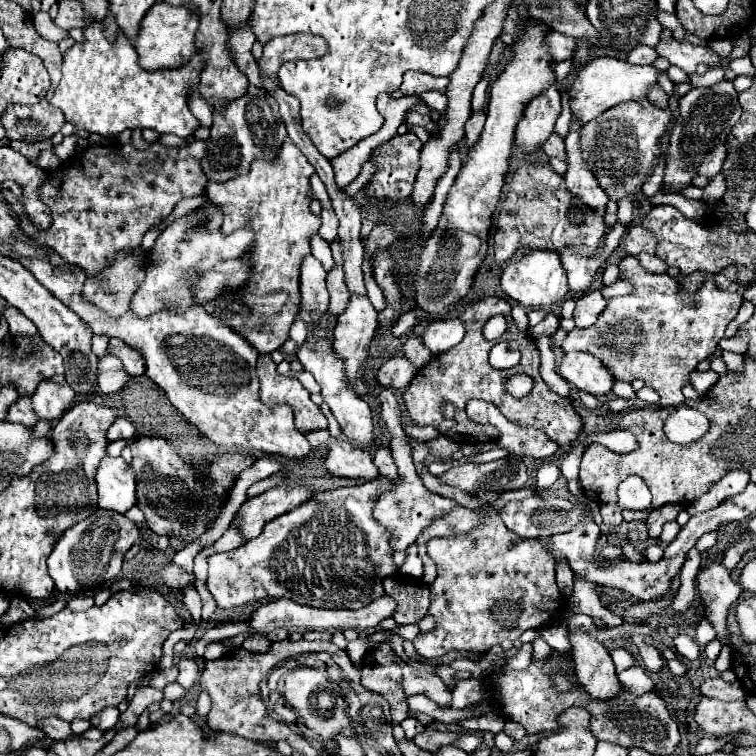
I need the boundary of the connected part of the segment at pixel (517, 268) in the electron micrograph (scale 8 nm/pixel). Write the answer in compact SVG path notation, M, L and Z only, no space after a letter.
M530 250L522 258L508 260L500 276L500 288L510 300L518 302L520 306L528 310L552 308L554 304L564 300L564 296L570 290L568 280L566 280L566 270L560 262L560 256L550 250Z

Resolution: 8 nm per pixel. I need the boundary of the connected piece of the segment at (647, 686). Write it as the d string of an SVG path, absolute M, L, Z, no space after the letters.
M632 666L624 672L618 674L618 680L632 692L632 694L646 694L650 690L654 690L654 684L650 680L650 676L640 668L640 666Z

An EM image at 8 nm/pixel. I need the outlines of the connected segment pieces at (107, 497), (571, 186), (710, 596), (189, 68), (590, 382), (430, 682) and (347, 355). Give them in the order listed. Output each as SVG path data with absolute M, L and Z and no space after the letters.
M106 456L96 470L96 486L98 508L102 510L124 514L136 504L136 474L124 458Z
M572 120L570 124L570 134L566 136L566 152L568 152L568 172L566 172L566 188L578 196L582 200L582 204L590 206L590 210L594 210L596 214L604 214L606 212L606 204L608 204L608 196L606 192L596 184L594 174L588 170L588 166L582 160L580 154L580 122Z
M714 562L708 568L700 568L696 580L702 592L706 618L716 630L716 640L720 644L730 644L726 630L726 616L728 608L738 600L742 588L736 582L732 582L730 572L726 572L726 568L720 562Z
M94 24L84 30L84 36L86 42L74 44L66 52L62 80L50 100L50 104L64 112L68 122L76 128L96 132L106 138L136 128L152 128L160 134L176 134L180 138L194 134L200 122L192 116L188 98L200 72L204 70L202 54L194 54L180 68L146 72L138 66L138 54L124 34L120 34L116 42L110 42L106 40L102 26Z
M570 352L562 358L562 366L558 368L560 376L568 380L578 390L586 390L592 396L606 396L612 392L614 376L606 366L592 354Z
M394 654L394 660L398 662L398 666L402 666L402 688L406 696L414 696L414 694L426 694L430 700L434 700L438 706L448 706L452 700L450 690L446 688L446 684L440 680L440 676L436 676L432 670L434 666L426 666L420 662L412 662L412 666L404 664L402 658L398 654Z
M352 294L346 312L338 316L338 324L336 324L336 330L334 330L334 350L346 366L346 380L350 382L350 386L354 386L354 392L360 398L364 398L370 390L370 386L366 382L366 366L364 364L370 356L368 348L370 348L370 342L376 334L376 328L378 328L378 314L376 314L374 306L370 304L368 296L354 296Z

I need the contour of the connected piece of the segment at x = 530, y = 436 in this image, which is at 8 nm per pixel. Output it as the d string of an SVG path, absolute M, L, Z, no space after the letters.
M504 422L500 426L500 436L496 440L500 448L510 450L512 454L522 454L522 456L532 456L532 458L550 458L560 446L546 438L542 430L534 428L516 428L512 432L512 422Z

